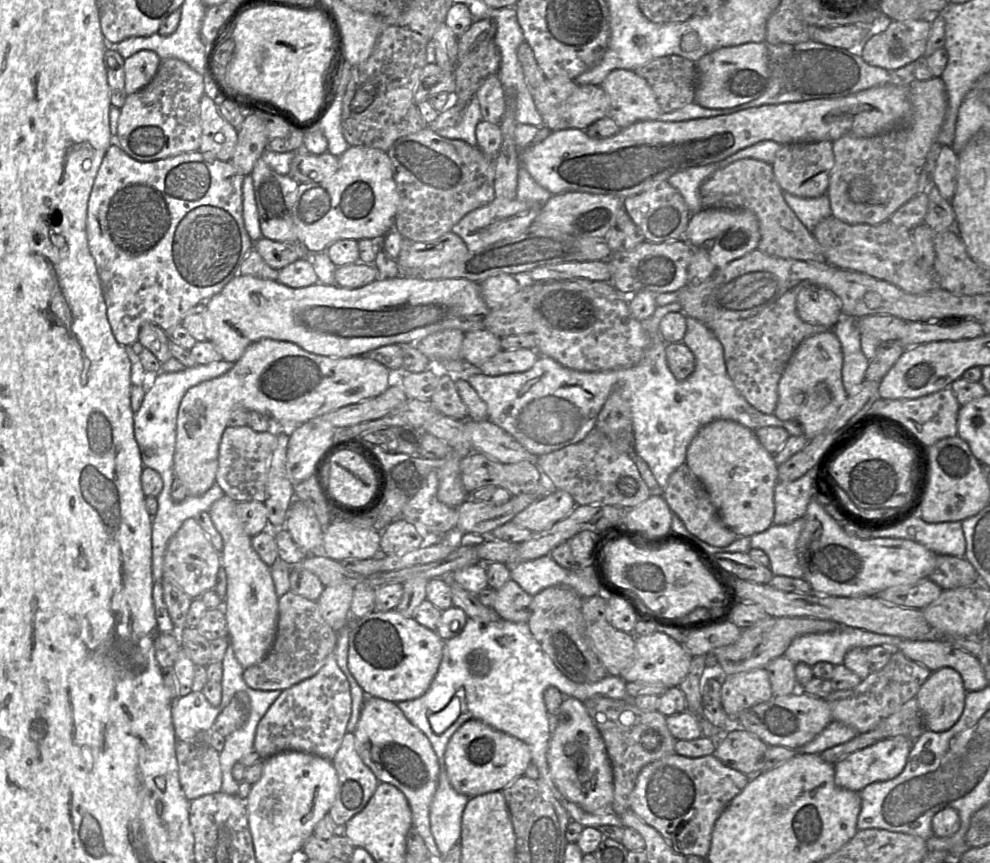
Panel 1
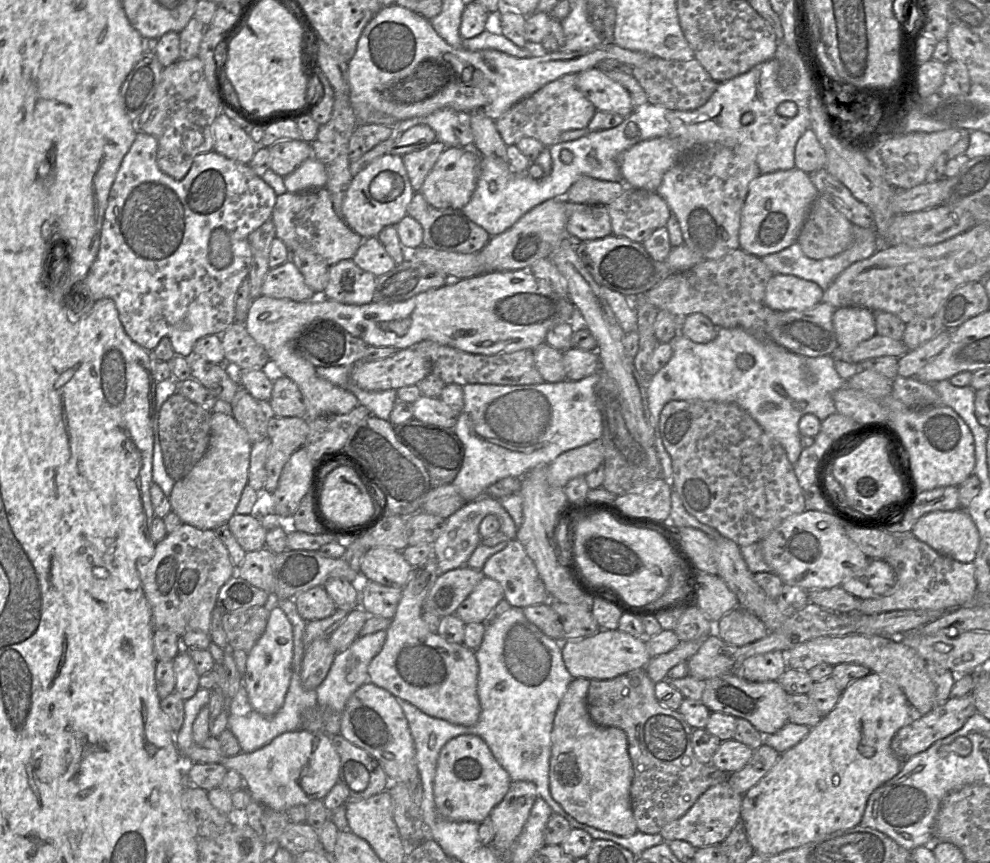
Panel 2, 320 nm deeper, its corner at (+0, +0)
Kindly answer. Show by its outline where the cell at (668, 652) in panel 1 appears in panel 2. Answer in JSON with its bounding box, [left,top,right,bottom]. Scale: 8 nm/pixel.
[560,629,651,679]

